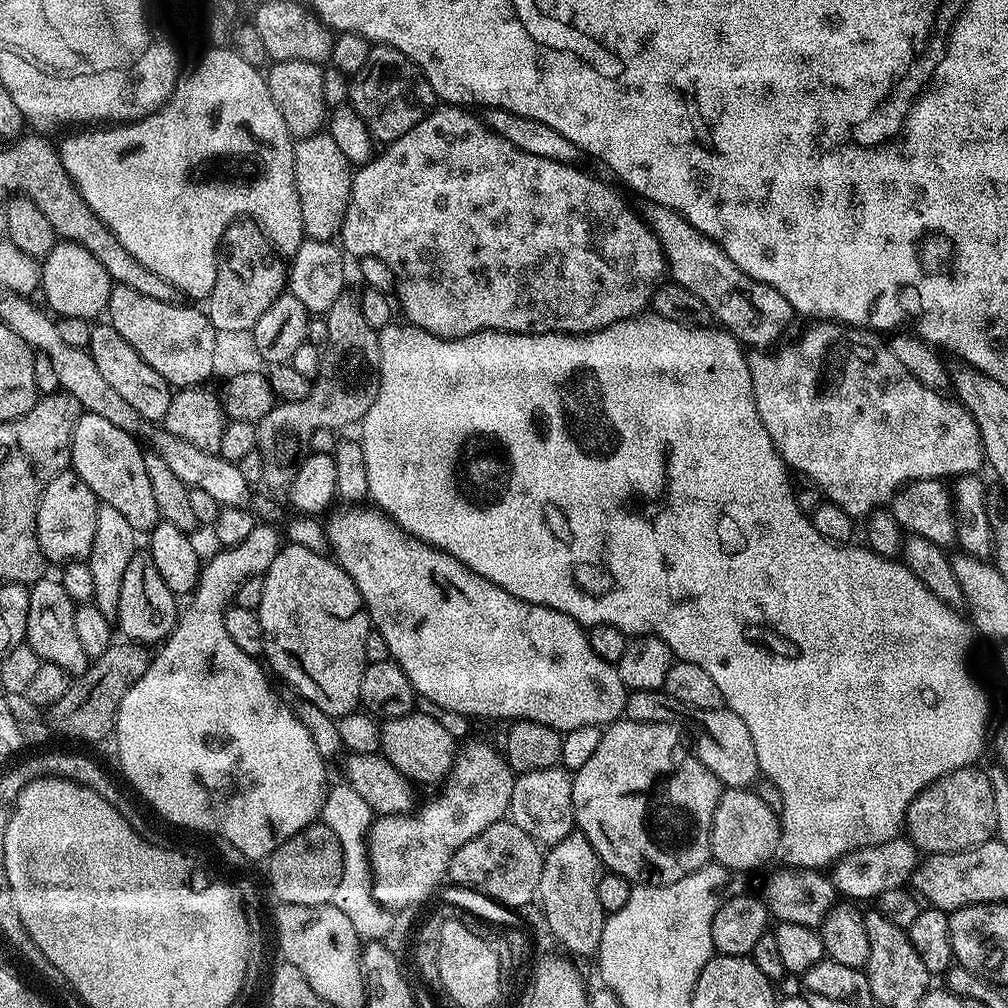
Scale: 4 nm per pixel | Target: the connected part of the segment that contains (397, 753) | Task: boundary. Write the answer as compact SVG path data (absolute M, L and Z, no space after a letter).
M413 710L407 712L402 718L383 721L380 730L380 752L392 763L394 770L401 772L409 782L415 782L417 785L418 783L439 785L452 768L452 761L457 751L458 744L450 734L450 730L445 730L440 723L434 722L434 718L426 718L426 714Z

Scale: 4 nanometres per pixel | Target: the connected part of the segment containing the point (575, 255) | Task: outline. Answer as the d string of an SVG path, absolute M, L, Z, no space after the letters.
M464 106L433 107L413 128L406 130L402 138L391 141L381 156L379 153L353 171L350 202L338 237L343 251L353 258L382 258L396 279L394 290L400 294L400 304L404 307L403 319L444 340L466 338L475 332L517 332L523 336L547 332L583 334L597 332L614 322L641 315L649 307L653 289L661 283L660 275L665 275L666 261L658 238L654 238L639 215L624 205L623 198L610 185L587 176L583 167L538 158L538 154L526 154L526 150L518 150L518 146L510 146L506 138L494 134L483 119L472 112L475 111Z

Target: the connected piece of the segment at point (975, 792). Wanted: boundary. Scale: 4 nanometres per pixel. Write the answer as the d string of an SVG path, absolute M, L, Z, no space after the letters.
M969 766L947 772L939 776L933 784L928 784L918 795L913 798L904 814L903 831L907 839L912 841L914 847L921 853L933 852L961 852L993 839L996 833L994 790L991 778L987 771L979 772L979 767Z

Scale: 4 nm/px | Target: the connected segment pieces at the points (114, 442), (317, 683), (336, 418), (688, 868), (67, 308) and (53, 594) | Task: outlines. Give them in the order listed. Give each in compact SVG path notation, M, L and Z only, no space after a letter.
M84 412L74 426L71 471L77 472L82 482L94 490L101 504L120 511L137 534L151 533L152 527L161 521L158 502L154 502L154 489L146 474L145 455L136 437L126 434L126 430L118 430L118 426L98 414Z
M291 543L281 547L263 577L264 589L258 611L264 631L263 659L266 664L268 660L267 667L272 667L293 688L291 691L295 695L314 702L314 706L326 710L326 714L337 717L357 711L366 667L366 634L370 631L368 609L364 607L362 594L358 594L358 586L354 586L335 559Z
M344 290L340 293L324 316L328 343L323 345L320 354L320 369L315 380L312 381L310 394L302 398L302 402L277 403L265 417L255 423L255 452L262 458L263 487L291 489L301 462L304 461L305 456L309 455L308 443L314 430L319 428L341 430L340 428L348 428L351 424L359 425L368 415L370 406L374 406L374 398L378 394L380 385L380 351L378 350L380 337L377 329L371 328L366 323L366 318L362 318L359 299L355 295L351 296L349 292Z
M621 718L603 729L602 742L598 742L598 750L594 750L594 754L586 761L586 766L579 768L572 777L575 827L588 839L590 846L594 846L601 865L609 873L624 876L636 886L678 882L678 878L686 878L686 874L694 874L694 870L709 863L712 855L712 823L714 822L714 810L720 801L722 785L718 777L697 758L695 751L689 745L688 748L684 745L684 736L676 727L675 723L639 724L627 718Z
M60 240L52 247L50 254L43 257L40 286L46 292L49 309L57 317L69 316L86 321L91 321L92 316L98 315L99 312L101 315L107 309L108 299L114 287L110 274L106 274L102 267L102 262L98 262L98 258L90 254L90 250L69 240Z
M45 578L36 581L29 587L30 614L28 615L28 635L26 643L32 647L34 654L45 664L58 666L69 677L82 675L89 666L90 657L78 642L78 634L74 631L74 601L70 594L60 585L59 579Z

